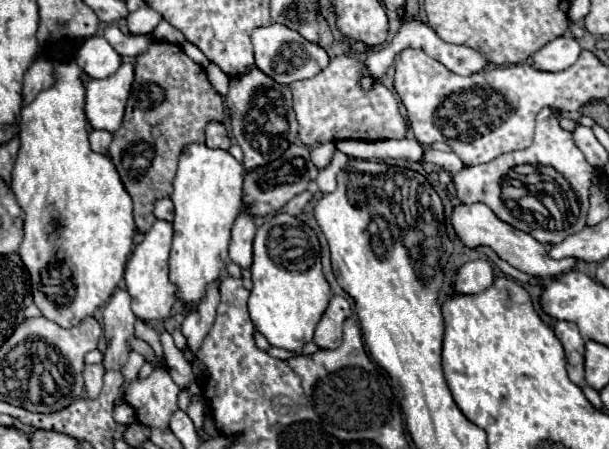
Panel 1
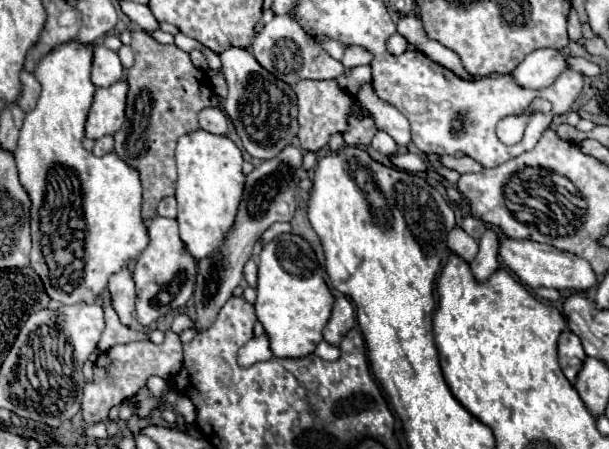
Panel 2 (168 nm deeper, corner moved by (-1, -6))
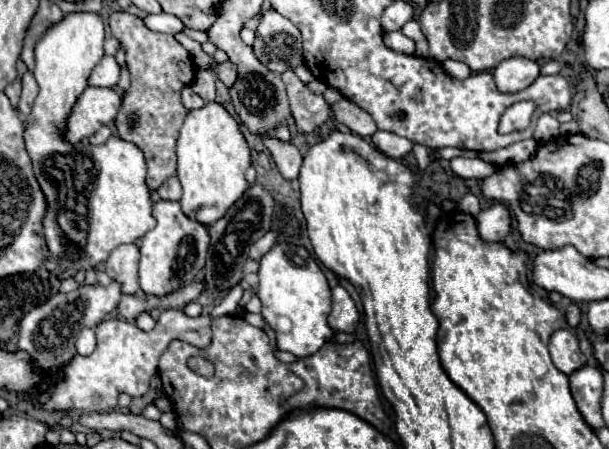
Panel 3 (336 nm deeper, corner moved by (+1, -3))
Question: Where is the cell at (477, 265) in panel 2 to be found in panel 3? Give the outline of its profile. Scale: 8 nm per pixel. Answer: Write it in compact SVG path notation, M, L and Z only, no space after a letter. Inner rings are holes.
M492 202L484 206L482 212L476 216L478 232L486 242L502 242L512 228L512 214L506 204Z

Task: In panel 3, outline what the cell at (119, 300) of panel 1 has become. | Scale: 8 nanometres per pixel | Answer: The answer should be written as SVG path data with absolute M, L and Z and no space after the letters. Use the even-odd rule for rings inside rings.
M122 244L108 256L104 272L122 284L124 294L138 292L138 260L140 250L136 244Z

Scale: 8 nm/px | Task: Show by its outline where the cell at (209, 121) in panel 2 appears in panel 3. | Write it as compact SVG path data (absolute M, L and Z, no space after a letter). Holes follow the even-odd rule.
M184 86L182 88L182 104L186 106L186 110L194 110L194 108L204 106L204 100L198 94L194 94L190 86Z

